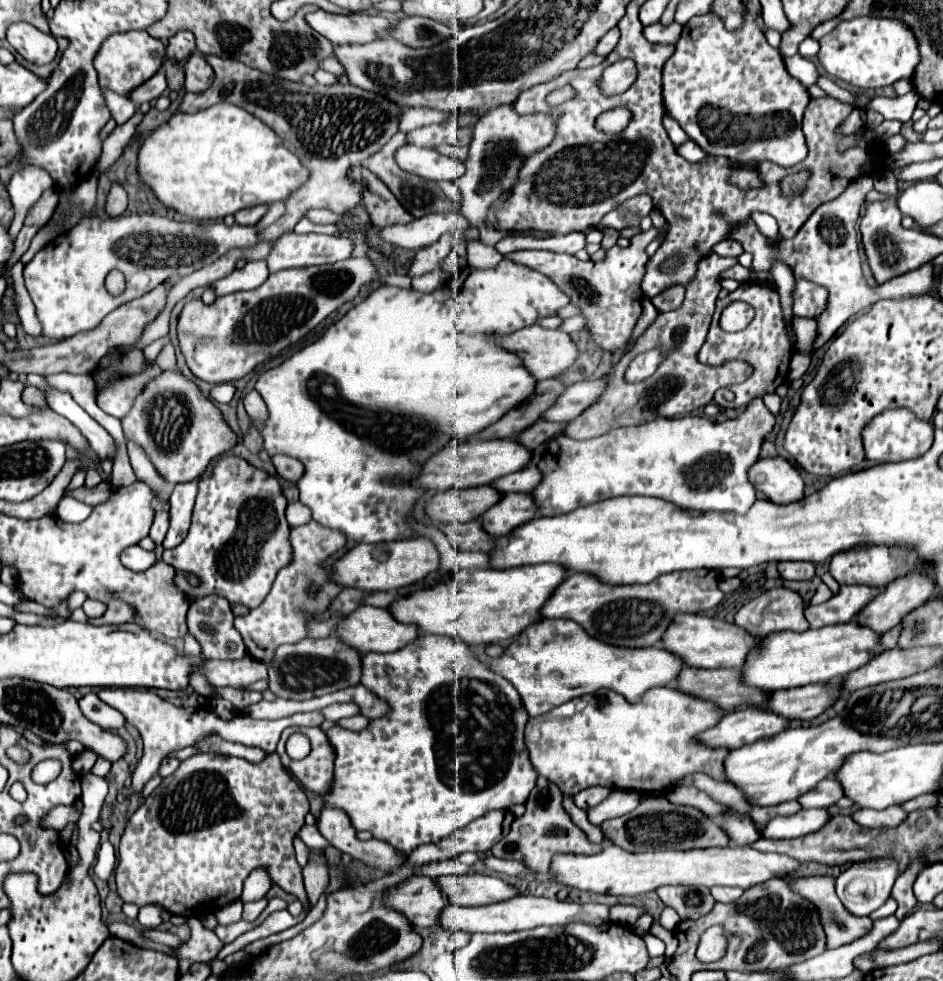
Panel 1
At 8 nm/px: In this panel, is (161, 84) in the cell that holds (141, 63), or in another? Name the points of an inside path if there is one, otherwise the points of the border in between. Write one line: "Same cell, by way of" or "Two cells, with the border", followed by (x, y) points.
Two cells, with the border (128, 97), (138, 86), (144, 85), (144, 82), (152, 78), (162, 67)

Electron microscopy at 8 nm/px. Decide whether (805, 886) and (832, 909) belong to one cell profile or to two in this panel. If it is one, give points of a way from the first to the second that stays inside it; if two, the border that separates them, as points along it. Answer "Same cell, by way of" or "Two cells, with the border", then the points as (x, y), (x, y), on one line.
Same cell, by way of (819, 900)

